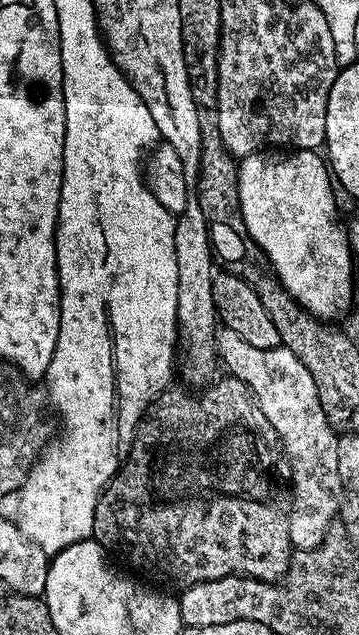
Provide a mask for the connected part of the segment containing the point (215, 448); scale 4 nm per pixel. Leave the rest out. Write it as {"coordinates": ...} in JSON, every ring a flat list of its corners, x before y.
{"coordinates":[[231,377,223,378,217,378,215,381,209,382,199,392,201,395,197,399,192,399,193,392,191,390,185,389,183,386,180,386,180,388,176,387,177,385,172,385,169,386,167,391,163,391,158,399,152,401,144,416,140,418,132,448,127,458,124,459,120,472,104,488,104,493,96,506,94,529,92,530,96,542,102,544,105,551,113,556,121,555,133,567,131,570,137,576,145,575,145,577,140,577,156,585,169,583,170,586,176,587,172,589,183,589,193,587,199,583,205,583,206,581,221,579,227,575,242,575,249,579,261,579,263,583,274,583,283,580,287,576,288,566,292,563,294,554,294,548,290,541,292,496,285,488,283,491,268,476,268,471,264,468,264,463,260,460,259,453,256,452,256,442,260,439,260,427,262,428,264,423,264,414,260,412,260,407,255,399,252,398,252,393,248,390,247,385]]}

